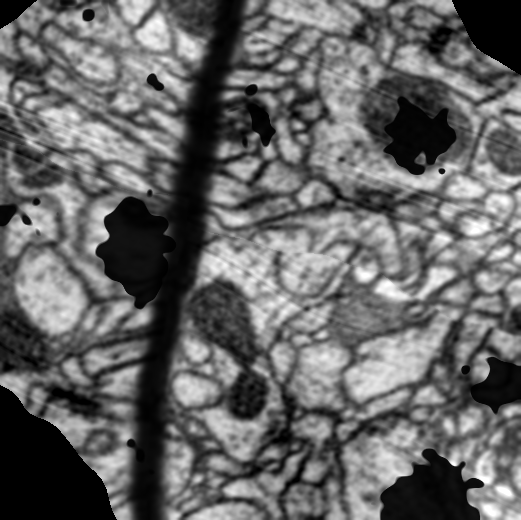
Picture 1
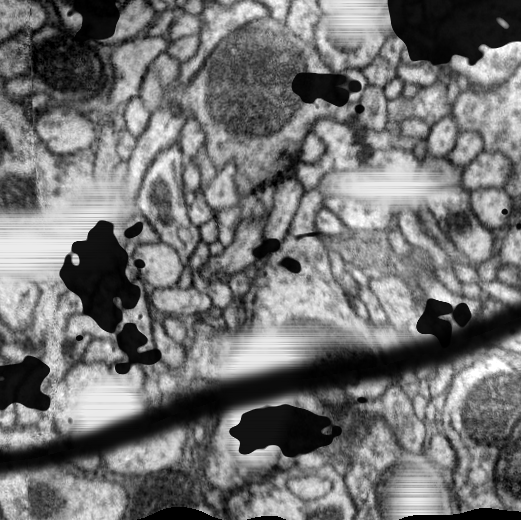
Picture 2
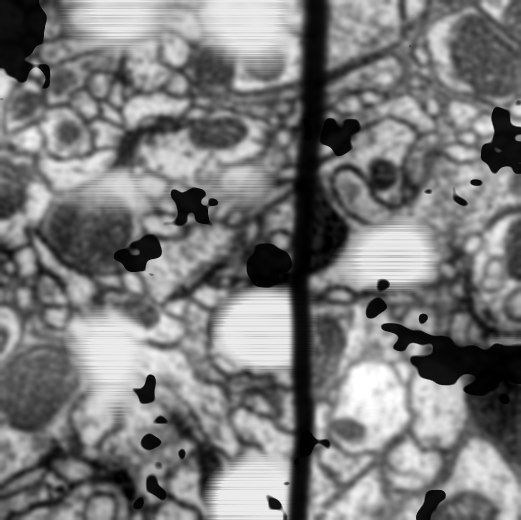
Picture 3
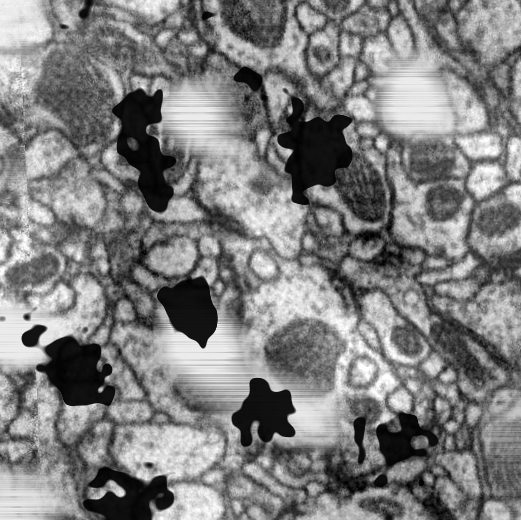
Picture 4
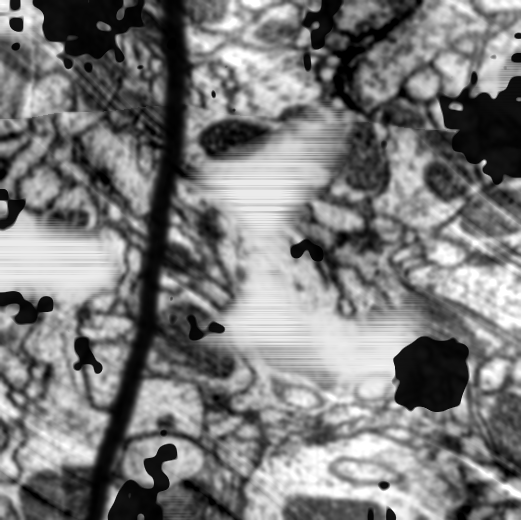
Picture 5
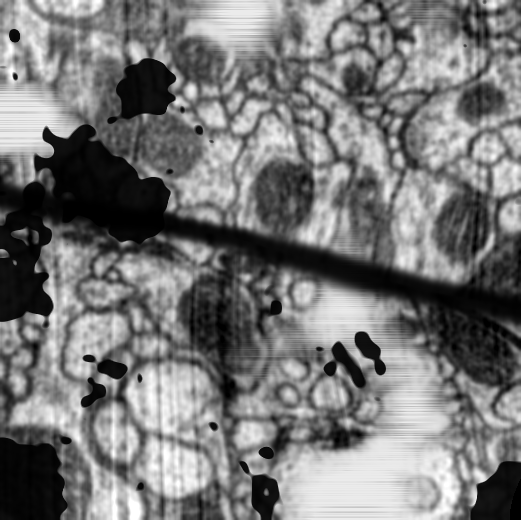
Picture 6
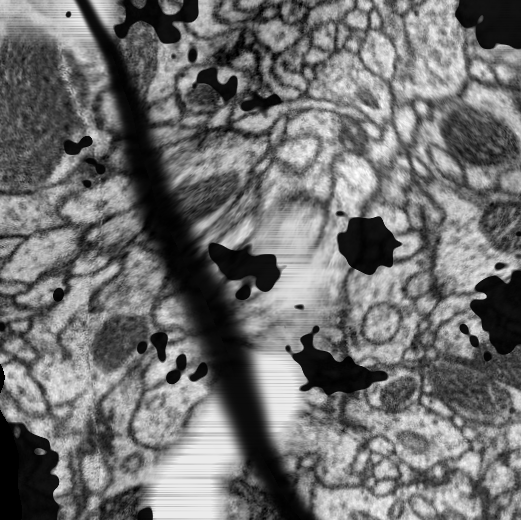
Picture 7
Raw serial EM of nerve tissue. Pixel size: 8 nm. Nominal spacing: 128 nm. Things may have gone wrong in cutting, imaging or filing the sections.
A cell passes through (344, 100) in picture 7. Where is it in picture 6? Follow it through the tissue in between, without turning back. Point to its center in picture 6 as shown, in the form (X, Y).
(352, 73)

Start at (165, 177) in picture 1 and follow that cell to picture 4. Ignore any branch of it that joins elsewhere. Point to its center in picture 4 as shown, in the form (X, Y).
(116, 373)

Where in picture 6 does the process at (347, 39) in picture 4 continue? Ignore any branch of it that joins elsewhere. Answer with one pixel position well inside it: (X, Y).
(382, 41)

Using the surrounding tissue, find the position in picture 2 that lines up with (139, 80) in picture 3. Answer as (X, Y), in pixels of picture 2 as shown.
(413, 105)

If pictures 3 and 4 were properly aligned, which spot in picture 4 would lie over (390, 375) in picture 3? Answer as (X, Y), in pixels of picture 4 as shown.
(185, 462)

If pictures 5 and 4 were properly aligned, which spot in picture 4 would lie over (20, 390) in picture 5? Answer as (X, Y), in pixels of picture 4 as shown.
(6, 434)

